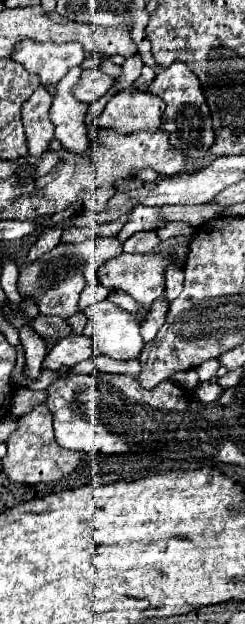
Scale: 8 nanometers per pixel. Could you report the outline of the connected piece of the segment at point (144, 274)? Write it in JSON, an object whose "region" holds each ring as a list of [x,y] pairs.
{"region":[[[192,235],[181,238],[171,238],[161,242],[162,251],[158,254],[121,254],[117,258],[107,260],[107,264],[103,264],[103,268],[99,270],[99,280],[105,288],[109,290],[123,290],[127,292],[133,300],[137,300],[141,304],[141,308],[135,312],[135,320],[141,324],[143,316],[147,316],[147,308],[151,308],[153,300],[157,300],[163,294],[165,288],[165,270],[171,265],[175,257],[173,250],[179,246],[189,246],[192,241]]]}

